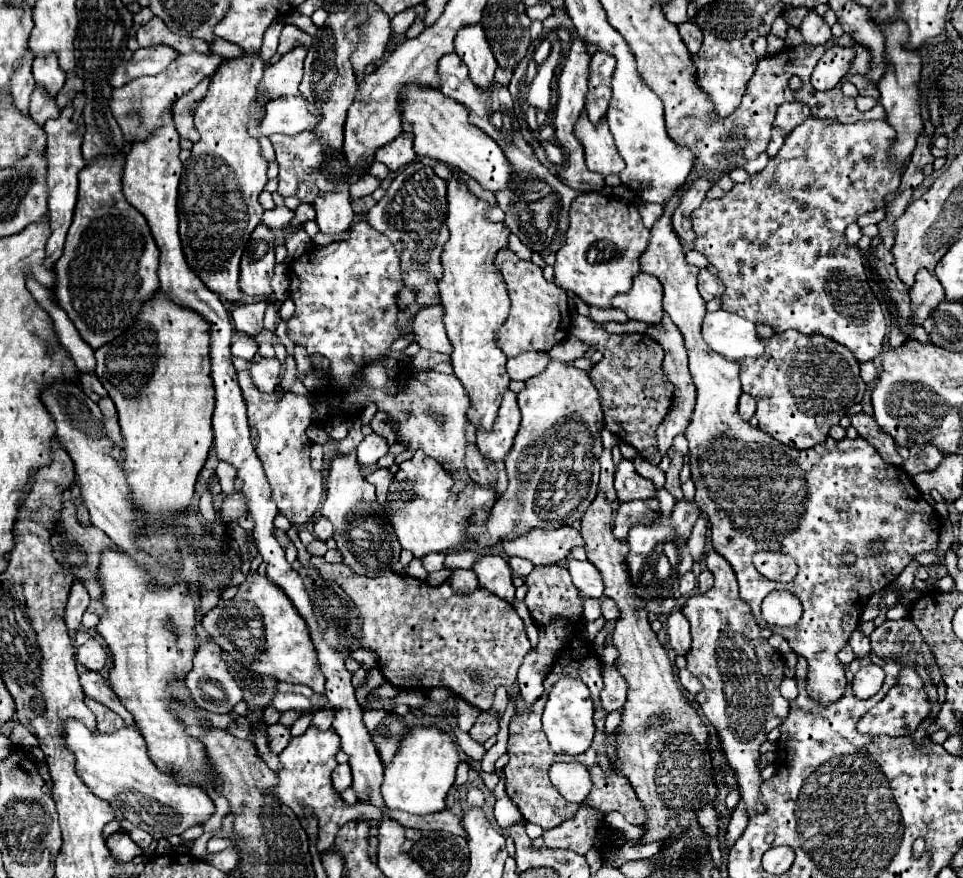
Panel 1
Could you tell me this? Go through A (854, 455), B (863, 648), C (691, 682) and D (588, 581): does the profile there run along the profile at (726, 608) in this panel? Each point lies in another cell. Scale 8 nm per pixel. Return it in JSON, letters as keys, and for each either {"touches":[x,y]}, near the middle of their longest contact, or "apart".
{"A":{"touches":[738,587]},"B":"apart","C":{"touches":[697,677]},"D":"apart"}

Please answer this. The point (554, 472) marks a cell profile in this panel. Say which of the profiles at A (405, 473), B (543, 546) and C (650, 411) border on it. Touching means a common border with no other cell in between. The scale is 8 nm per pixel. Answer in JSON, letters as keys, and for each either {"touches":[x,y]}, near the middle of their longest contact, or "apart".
{"A":{"touches":[473,515]},"B":{"touches":[537,527]},"C":{"touches":[599,397]}}

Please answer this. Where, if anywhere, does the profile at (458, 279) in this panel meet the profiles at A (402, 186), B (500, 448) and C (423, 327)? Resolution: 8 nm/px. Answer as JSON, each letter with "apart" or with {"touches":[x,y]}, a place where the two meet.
{"A":{"touches":[445,244]},"B":{"touches":[496,415]},"C":{"touches":[446,329]}}

